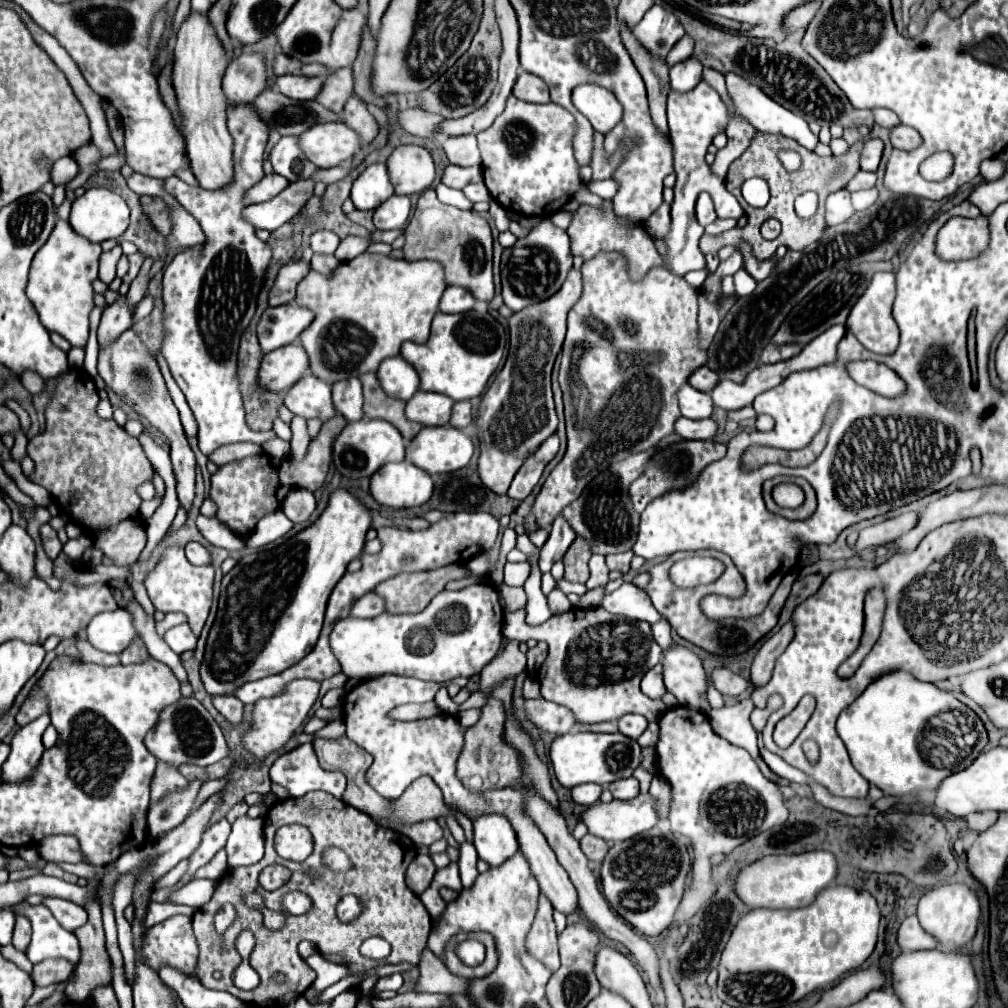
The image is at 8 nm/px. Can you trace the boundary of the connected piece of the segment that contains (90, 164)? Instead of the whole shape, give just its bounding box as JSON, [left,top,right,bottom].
[66,142,102,190]

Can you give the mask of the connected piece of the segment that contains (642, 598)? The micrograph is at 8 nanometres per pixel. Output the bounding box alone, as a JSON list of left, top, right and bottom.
[602,584,662,624]

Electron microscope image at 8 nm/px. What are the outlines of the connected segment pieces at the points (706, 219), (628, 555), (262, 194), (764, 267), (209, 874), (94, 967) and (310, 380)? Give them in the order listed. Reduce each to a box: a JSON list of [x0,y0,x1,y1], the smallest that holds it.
[[696,192,716,226],[606,552,634,574],[246,174,290,204],[740,242,786,282],[196,848,228,880],[66,902,112,1002],[284,374,336,420]]

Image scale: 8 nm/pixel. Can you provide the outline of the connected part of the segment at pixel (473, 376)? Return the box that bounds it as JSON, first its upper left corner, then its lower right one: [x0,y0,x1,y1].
[400,310,506,400]

